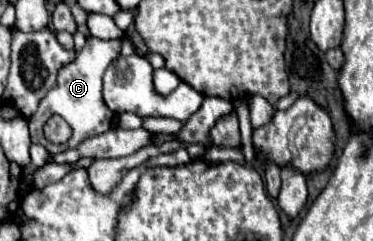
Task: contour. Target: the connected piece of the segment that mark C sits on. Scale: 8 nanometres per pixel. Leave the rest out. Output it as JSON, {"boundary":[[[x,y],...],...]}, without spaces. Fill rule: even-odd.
{"boundary":[[[87,37],[85,45],[77,53],[77,57],[57,71],[55,87],[51,87],[47,91],[47,95],[41,99],[37,111],[31,115],[29,131],[31,131],[31,141],[33,143],[43,145],[49,153],[63,153],[67,149],[75,149],[85,139],[101,135],[101,133],[107,133],[111,129],[113,113],[111,113],[111,109],[107,109],[107,105],[105,105],[105,101],[101,97],[101,77],[103,77],[105,69],[109,67],[109,63],[119,55],[119,51],[121,51],[121,39],[105,41],[105,39],[97,39],[97,37]],[[53,113],[61,115],[73,129],[71,139],[65,145],[61,145],[61,147],[45,145],[47,139],[43,135],[43,125]]]}

